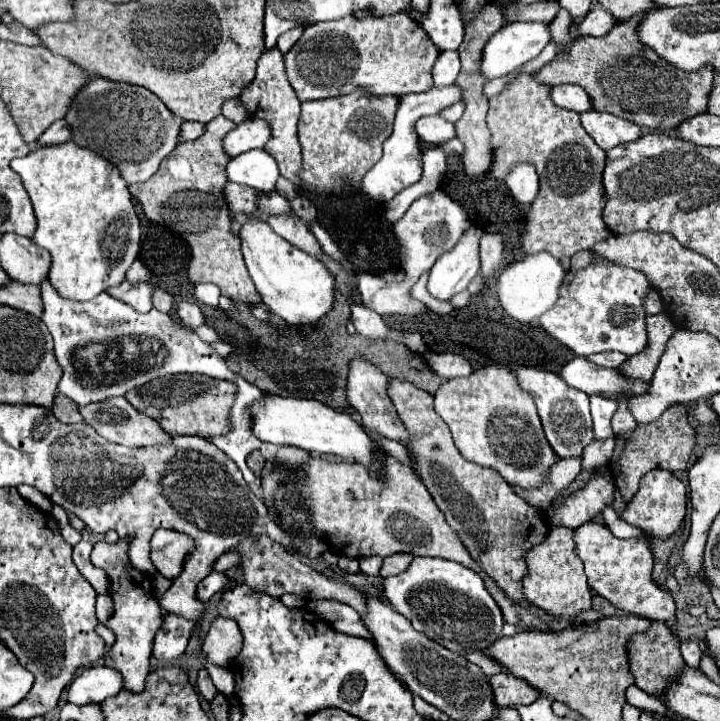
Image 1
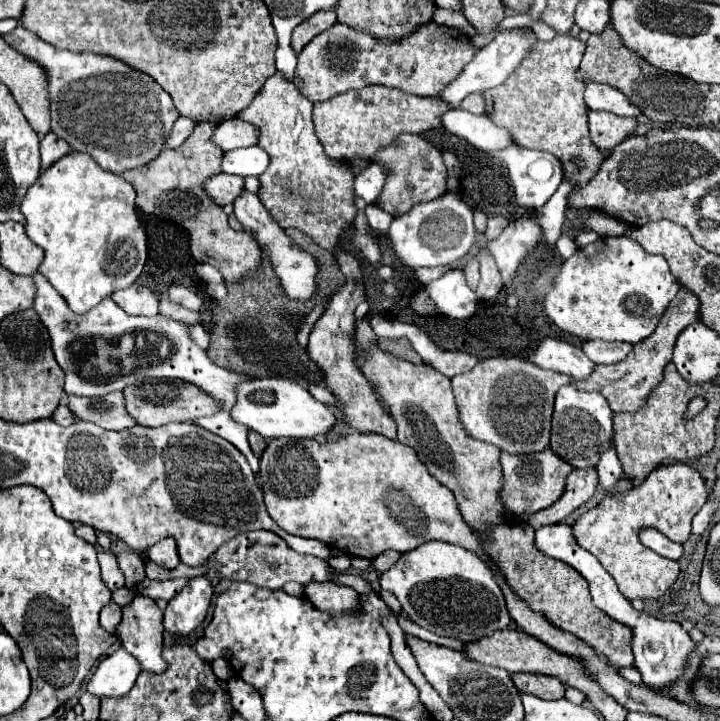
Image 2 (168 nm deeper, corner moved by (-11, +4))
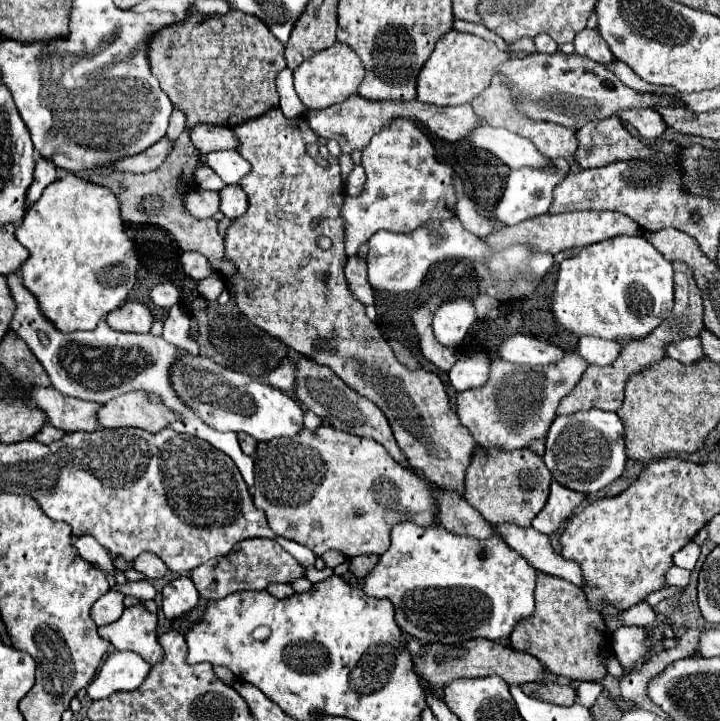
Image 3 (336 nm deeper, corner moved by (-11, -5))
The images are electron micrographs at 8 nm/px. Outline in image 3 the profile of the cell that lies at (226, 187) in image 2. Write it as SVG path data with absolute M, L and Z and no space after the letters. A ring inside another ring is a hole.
M198 187L188 191L188 195L184 195L184 209L196 219L208 219L216 215L220 209L218 191L206 191Z

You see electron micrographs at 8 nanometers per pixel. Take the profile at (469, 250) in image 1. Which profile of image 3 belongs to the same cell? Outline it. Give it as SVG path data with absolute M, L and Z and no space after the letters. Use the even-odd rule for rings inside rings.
M460 297L438 307L432 319L432 331L440 345L454 349L464 341L466 331L474 321L476 321L474 305L468 299Z

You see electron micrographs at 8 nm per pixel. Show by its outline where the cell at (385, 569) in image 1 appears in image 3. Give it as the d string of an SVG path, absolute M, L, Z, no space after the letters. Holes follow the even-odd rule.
M358 555L356 559L348 559L350 561L350 573L356 575L356 577L364 577L378 561L376 555Z

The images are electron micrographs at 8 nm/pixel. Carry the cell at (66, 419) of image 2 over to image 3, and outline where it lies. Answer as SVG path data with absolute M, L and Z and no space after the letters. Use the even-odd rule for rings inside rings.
M44 423L42 425L42 429L36 433L36 441L40 441L40 443L44 443L44 445L50 445L50 443L54 443L54 441L60 441L64 437L64 431L60 431L60 429L56 429L56 427L52 427L50 423Z

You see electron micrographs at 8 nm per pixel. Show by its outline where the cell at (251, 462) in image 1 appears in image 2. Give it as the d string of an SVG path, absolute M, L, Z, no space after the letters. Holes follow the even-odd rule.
M250 432L250 434L248 434L248 440L250 440L250 448L252 448L254 456L256 456L256 458L260 458L260 454L264 452L264 446L266 446L266 440L264 440L262 436L258 436L256 432Z

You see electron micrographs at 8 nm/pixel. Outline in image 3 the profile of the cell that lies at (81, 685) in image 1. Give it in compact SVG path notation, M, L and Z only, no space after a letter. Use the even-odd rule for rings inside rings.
M114 651L106 657L98 675L88 685L88 695L92 699L106 699L114 691L134 691L140 687L150 667L150 663L132 651Z

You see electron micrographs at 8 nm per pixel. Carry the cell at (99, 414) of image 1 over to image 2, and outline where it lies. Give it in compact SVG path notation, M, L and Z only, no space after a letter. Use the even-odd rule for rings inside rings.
M112 392L102 398L68 396L68 406L78 420L90 420L108 430L120 432L138 426L124 406L122 392Z

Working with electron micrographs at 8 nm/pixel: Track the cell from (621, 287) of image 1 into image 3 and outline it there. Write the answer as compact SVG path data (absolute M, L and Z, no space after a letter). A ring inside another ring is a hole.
M618 235L616 239L604 239L604 243L588 245L578 255L560 263L552 311L556 321L578 337L594 335L616 341L620 337L646 337L652 333L670 315L672 303L672 263L664 259L642 235Z

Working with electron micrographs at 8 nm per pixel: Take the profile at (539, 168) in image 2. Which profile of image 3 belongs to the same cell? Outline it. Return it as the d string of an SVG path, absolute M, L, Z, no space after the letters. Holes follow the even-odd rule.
M560 157L560 159L556 159L556 167L558 167L558 173L546 173L546 171L536 171L536 169L528 169L528 167L512 171L508 177L506 189L502 193L502 199L494 209L496 219L500 219L504 225L518 225L526 219L548 213L548 207L552 203L552 191L558 183L564 181L564 177L570 169L570 163L568 163L568 159Z

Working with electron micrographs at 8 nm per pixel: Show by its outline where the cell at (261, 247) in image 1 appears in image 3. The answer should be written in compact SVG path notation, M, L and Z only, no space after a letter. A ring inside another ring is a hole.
M226 185L220 191L220 211L228 219L242 217L246 213L246 209L248 209L248 199L240 185Z

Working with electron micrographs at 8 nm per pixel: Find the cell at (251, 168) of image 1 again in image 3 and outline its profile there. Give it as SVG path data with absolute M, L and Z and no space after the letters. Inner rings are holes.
M212 151L206 155L206 163L222 177L224 183L238 183L250 173L250 163L236 151Z

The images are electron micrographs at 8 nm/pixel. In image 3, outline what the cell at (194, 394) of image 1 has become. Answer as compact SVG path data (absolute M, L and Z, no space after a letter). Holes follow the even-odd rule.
M136 391L104 403L96 417L102 427L140 427L150 433L158 433L168 427L168 423L176 421L176 415L166 409L158 397Z

